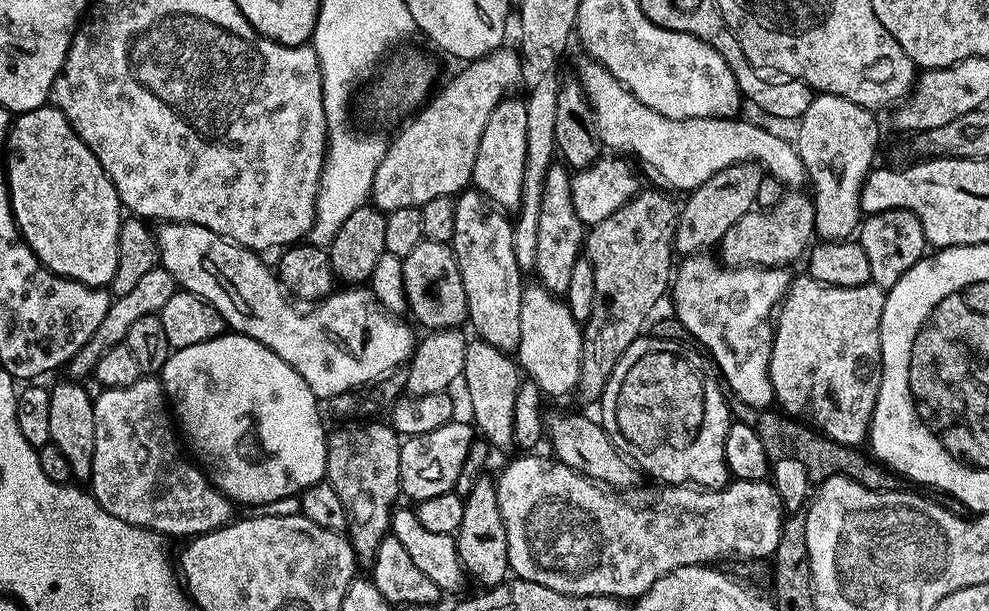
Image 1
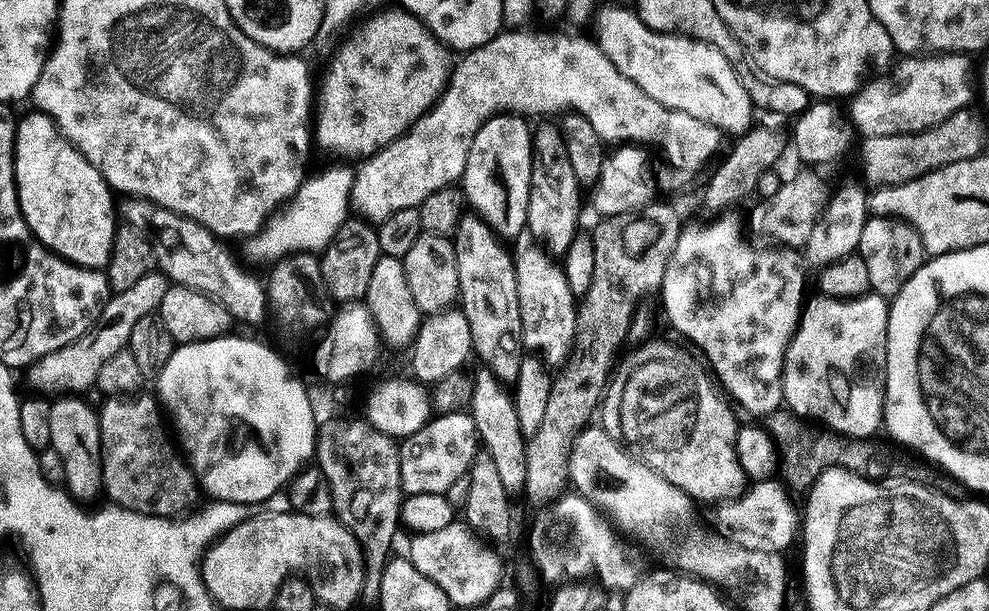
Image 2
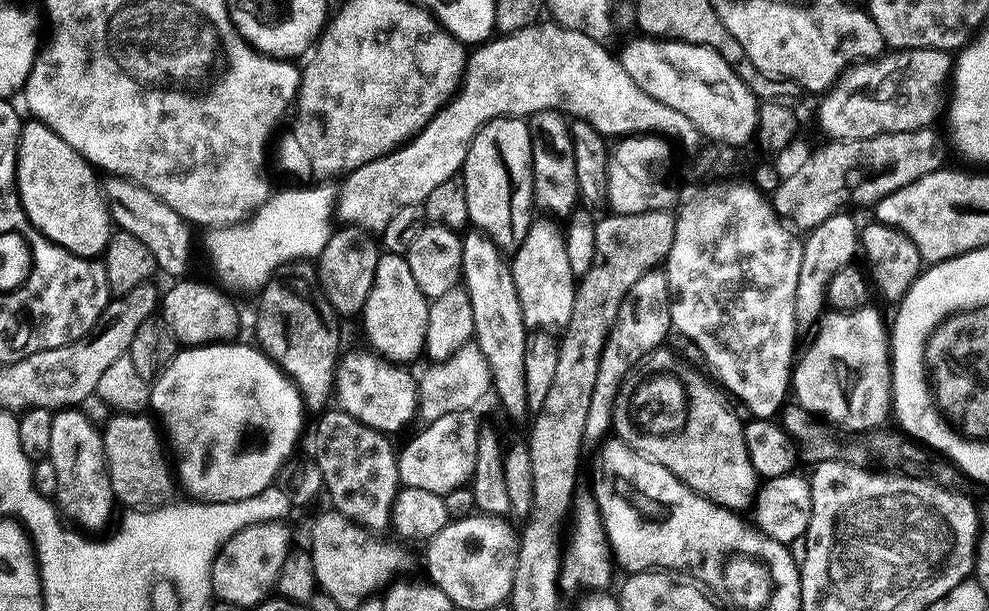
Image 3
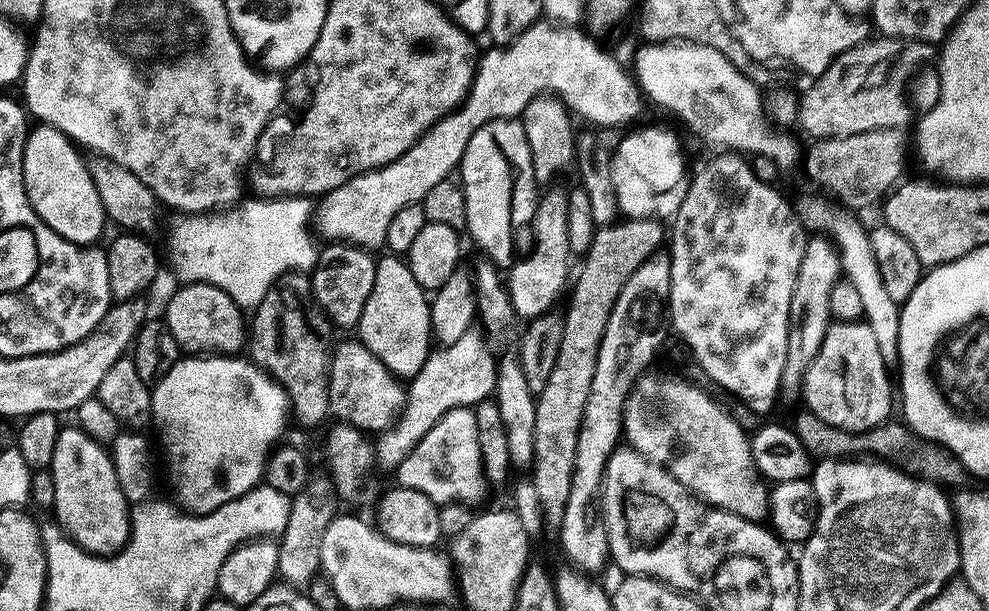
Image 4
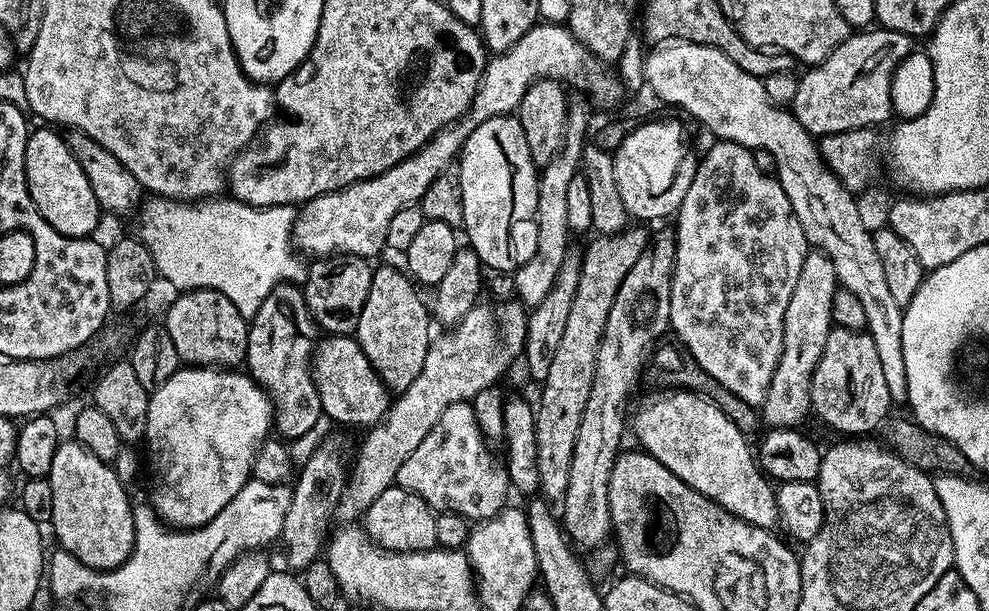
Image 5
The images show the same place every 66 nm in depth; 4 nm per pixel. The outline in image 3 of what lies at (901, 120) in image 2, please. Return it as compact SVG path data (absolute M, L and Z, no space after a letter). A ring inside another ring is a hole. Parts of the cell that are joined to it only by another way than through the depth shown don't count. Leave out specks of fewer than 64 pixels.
M921 48L909 51L907 56L908 61L893 76L886 77L877 88L873 87L868 92L872 100L860 100L860 104L852 104L852 108L848 108L848 128L856 128L856 132L876 132L879 136L902 134L935 125L937 123L935 120L939 116L941 119L946 108L944 87L947 84L949 87L950 77L954 72L953 57L943 48Z

